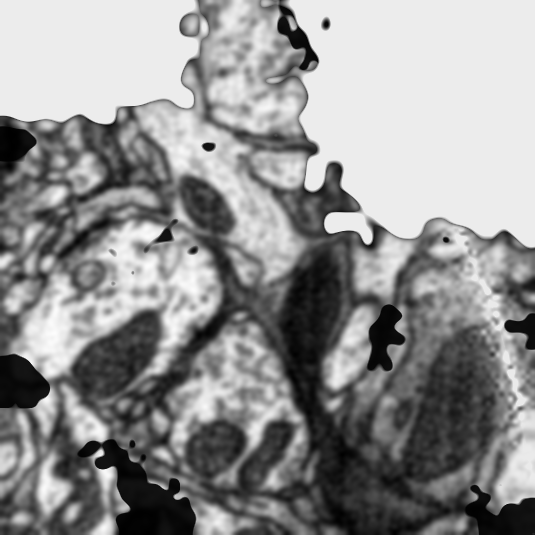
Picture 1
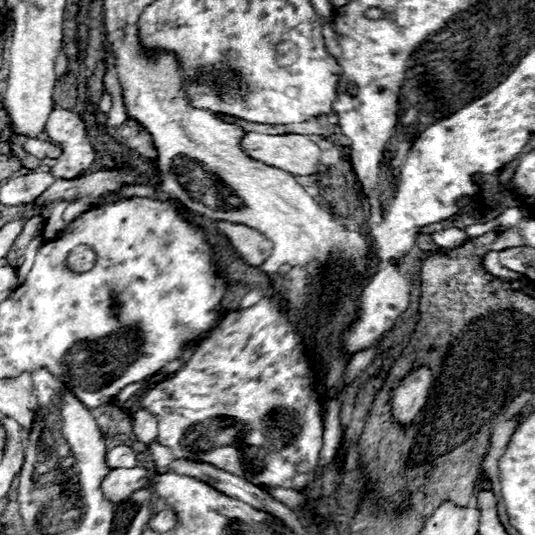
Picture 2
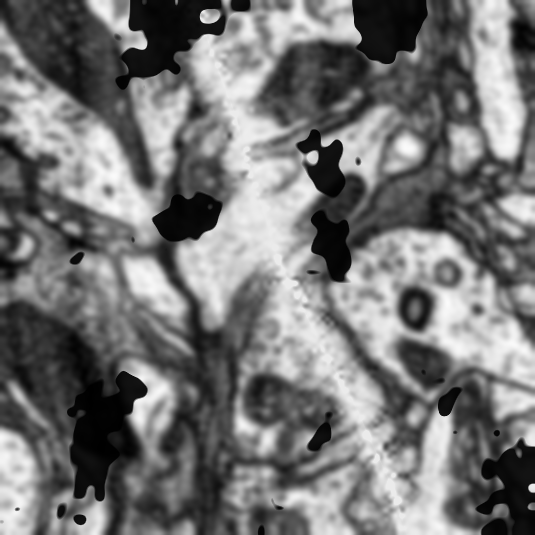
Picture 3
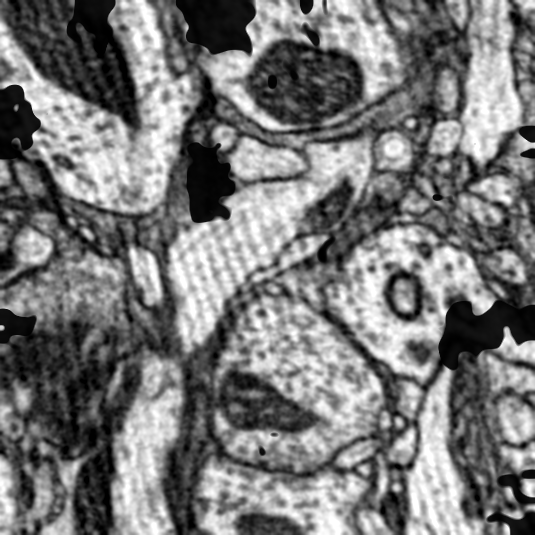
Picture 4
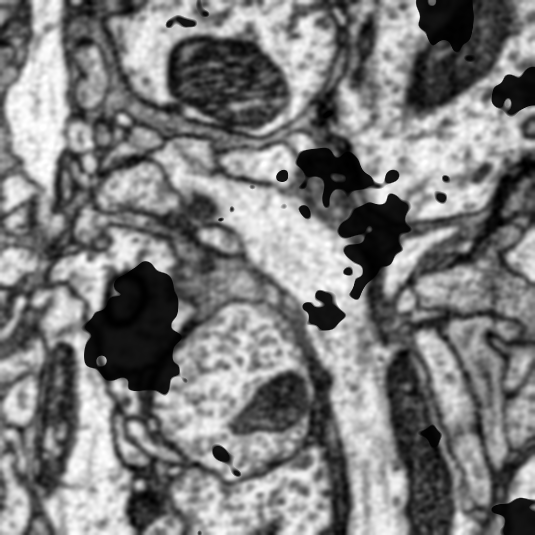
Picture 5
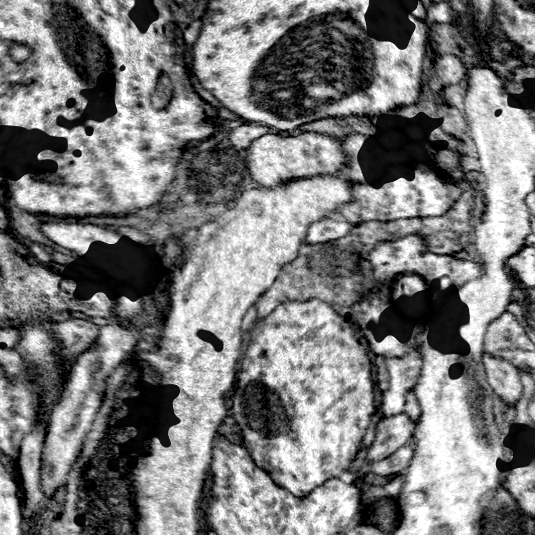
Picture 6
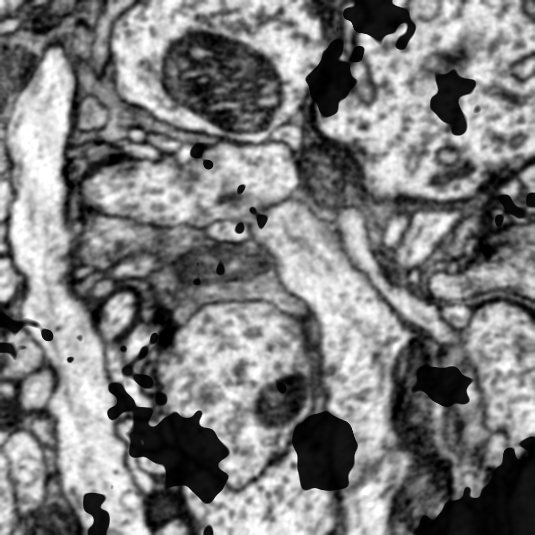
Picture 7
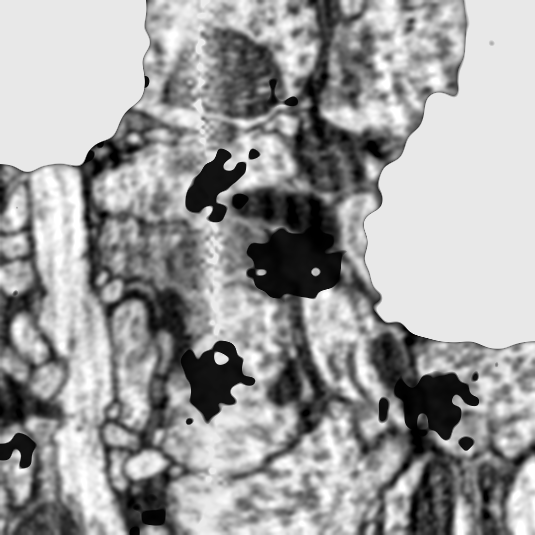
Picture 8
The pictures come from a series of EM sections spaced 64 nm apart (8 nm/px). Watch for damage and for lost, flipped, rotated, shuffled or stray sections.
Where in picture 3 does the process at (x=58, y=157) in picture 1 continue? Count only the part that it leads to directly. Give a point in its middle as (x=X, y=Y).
(x=490, y=169)

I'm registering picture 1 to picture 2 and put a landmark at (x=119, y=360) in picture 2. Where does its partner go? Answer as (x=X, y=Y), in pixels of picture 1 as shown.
(x=132, y=359)

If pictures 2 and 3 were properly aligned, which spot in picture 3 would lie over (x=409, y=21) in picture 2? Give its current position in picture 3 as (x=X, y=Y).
(x=118, y=8)

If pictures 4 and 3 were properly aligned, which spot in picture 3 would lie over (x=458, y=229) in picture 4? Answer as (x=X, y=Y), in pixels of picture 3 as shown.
(x=486, y=250)

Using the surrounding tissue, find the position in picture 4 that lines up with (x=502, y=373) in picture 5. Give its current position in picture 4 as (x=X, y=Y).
(x=37, y=374)

